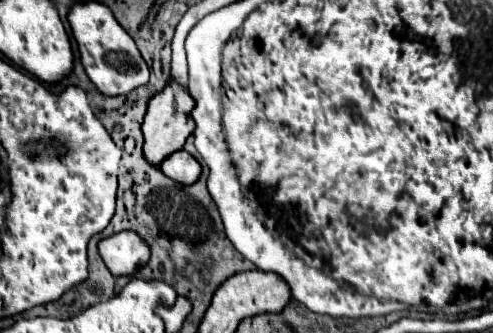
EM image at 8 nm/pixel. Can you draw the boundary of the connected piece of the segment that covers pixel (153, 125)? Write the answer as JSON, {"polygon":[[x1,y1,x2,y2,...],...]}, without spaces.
{"polygon":[[169,81,163,91,155,93,149,99,147,115,141,125,141,131,145,135,145,147,143,147,145,157,149,157,153,165,159,165,165,157,175,153,177,149,183,149,183,143,193,133,193,125,195,125,191,117,193,105,195,105,195,99,189,95,189,91,183,85,177,85,175,81]]}

